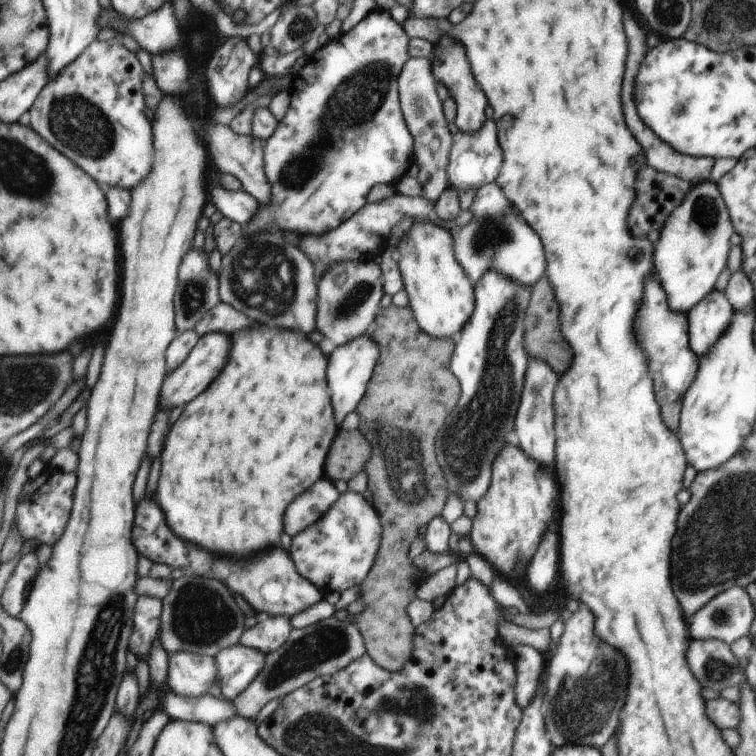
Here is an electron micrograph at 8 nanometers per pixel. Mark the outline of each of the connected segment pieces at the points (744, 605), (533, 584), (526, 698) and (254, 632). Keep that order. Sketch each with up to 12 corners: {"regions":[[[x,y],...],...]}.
{"regions":[[[735,586],[689,618],[693,638],[731,644],[754,618],[746,590]],[[555,524],[527,566],[527,584],[545,594],[557,572]],[[513,650],[517,684],[513,700],[523,708],[535,696],[545,663],[540,652]],[[287,617],[258,618],[245,629],[238,644],[267,656],[288,641]]]}

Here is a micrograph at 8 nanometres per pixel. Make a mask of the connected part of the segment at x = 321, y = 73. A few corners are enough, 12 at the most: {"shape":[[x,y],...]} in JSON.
{"shape":[[377,9],[292,74],[243,233],[321,235],[414,162]]}

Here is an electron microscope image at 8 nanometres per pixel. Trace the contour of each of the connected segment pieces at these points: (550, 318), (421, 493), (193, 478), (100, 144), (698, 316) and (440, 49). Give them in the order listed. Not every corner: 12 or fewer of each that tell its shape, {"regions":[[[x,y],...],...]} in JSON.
{"regions":[[[543,277],[531,290],[525,314],[526,350],[557,374],[561,358],[559,308]],[[381,308],[354,412],[384,533],[351,620],[385,671],[411,660],[413,542],[450,492],[435,434],[461,402],[455,338]],[[233,332],[157,500],[209,552],[273,546],[335,436],[325,356]],[[93,42],[29,111],[107,186],[153,168],[144,66]],[[714,289],[685,315],[689,347],[707,356],[733,313]],[[441,36],[432,75],[456,100],[455,127],[476,133],[486,122],[485,94],[471,76],[466,48]]]}

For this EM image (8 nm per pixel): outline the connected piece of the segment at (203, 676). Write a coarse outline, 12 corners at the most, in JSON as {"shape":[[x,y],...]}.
{"shape":[[169,654],[168,686],[182,697],[204,697],[218,681],[215,659]]}

